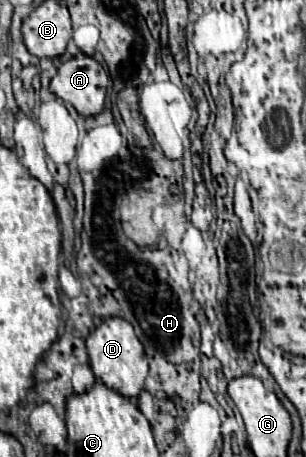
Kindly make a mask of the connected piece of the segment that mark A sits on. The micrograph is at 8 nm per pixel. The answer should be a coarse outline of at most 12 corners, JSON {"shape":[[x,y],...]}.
{"shape":[[93,57],[59,65],[51,91],[79,115],[97,115],[109,75]]}

